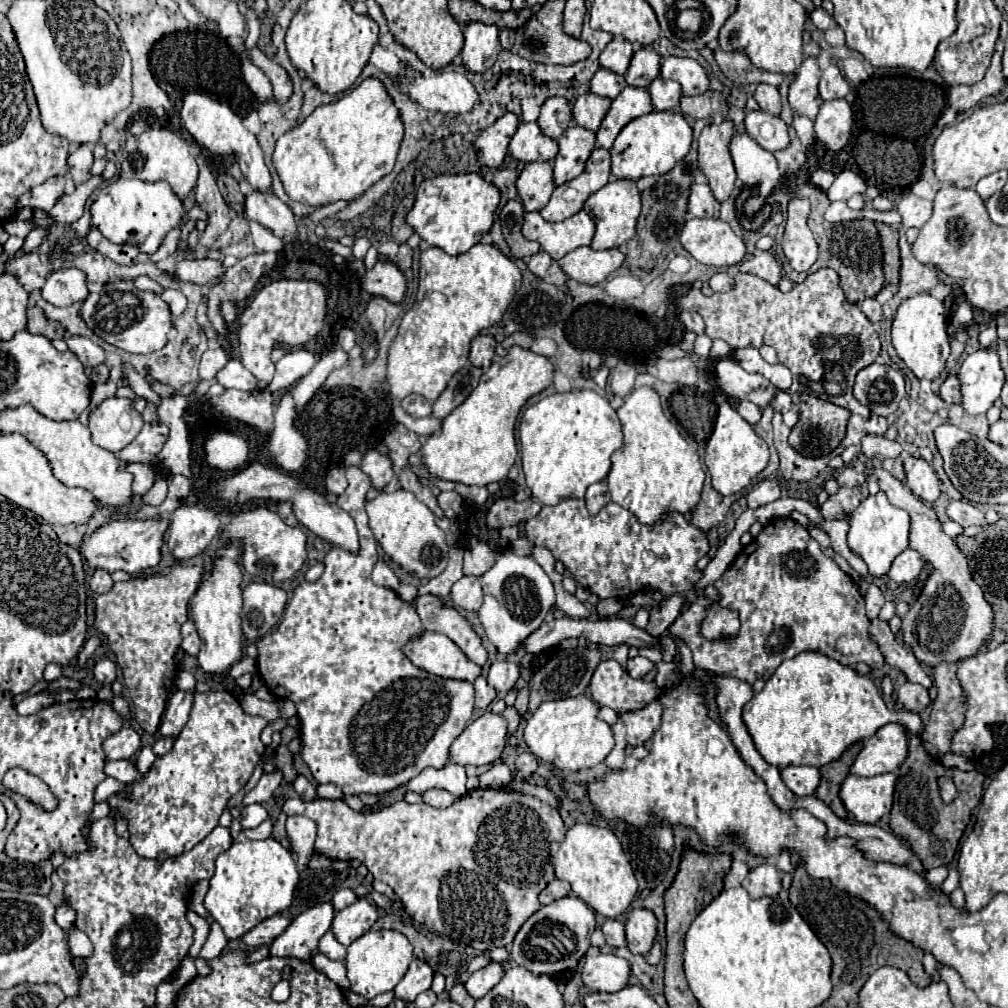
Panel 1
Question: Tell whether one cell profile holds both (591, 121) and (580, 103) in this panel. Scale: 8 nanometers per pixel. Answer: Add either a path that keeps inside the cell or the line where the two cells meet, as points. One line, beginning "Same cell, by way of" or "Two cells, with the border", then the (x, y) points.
Same cell, by way of (590, 121)

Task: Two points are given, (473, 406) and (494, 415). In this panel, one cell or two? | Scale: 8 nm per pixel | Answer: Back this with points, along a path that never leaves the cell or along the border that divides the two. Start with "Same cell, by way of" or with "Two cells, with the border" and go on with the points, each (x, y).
Same cell, by way of (481, 416)

